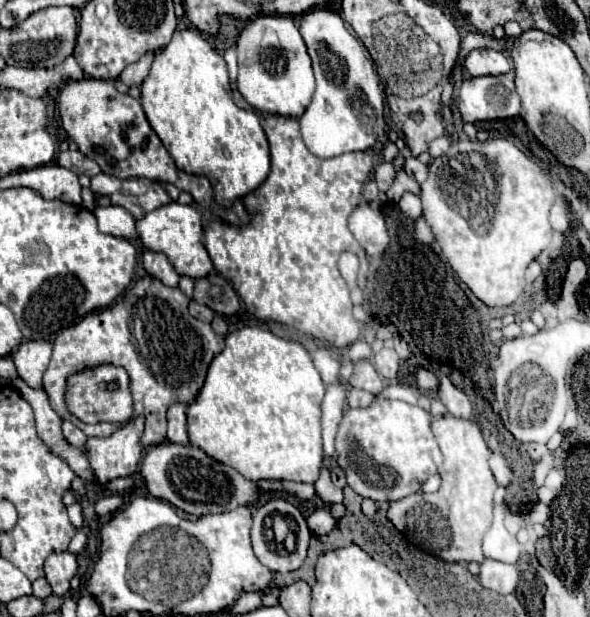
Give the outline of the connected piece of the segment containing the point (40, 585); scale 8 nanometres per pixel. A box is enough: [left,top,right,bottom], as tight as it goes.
[33,577,51,599]

